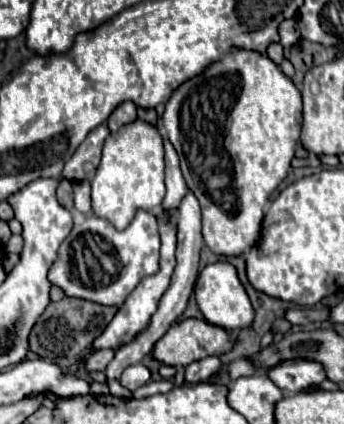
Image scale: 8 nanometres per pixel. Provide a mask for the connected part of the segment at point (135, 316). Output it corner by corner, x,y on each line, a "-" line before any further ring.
157,213
157,219
159,219
159,233
161,233
161,267
155,275
151,275
149,279
143,279
133,295
129,295
129,299
125,299
125,303
119,307
117,315
113,317
113,321
105,327
105,331
93,341
93,347
91,347
91,353
99,351
99,349
105,349
105,347
111,347
111,349
119,349
121,345
127,345
131,343
151,321
151,315
157,311
157,303
161,299
161,295
167,291
169,287
169,281
171,281
171,273
173,273
173,267
175,267
175,225
173,223
165,223
165,215

